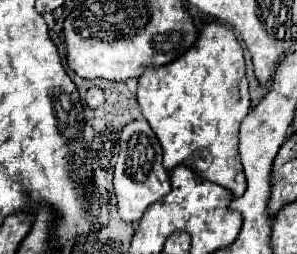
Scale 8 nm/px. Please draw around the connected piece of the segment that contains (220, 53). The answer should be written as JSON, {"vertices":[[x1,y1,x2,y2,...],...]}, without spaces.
{"vertices":[[218,22,204,24,194,46,188,48,178,60,158,68,146,68,146,72,138,78,138,104,162,144,166,170,182,164,192,168,198,176,232,190,234,196,240,196,246,190,246,176,238,156,238,130,242,118,250,112,250,96,242,46,230,28]]}

